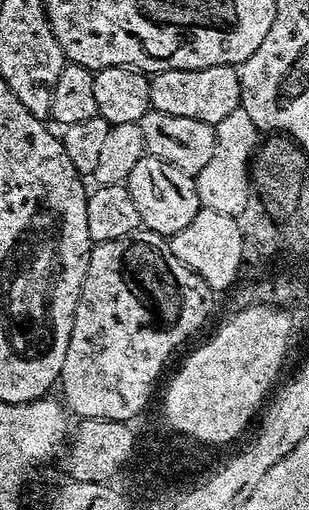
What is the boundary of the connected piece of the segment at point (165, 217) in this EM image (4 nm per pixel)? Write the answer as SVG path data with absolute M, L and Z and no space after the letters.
M147 154L134 162L134 170L130 170L126 187L130 198L134 198L141 225L165 238L172 237L182 230L182 226L194 222L194 214L198 214L202 207L193 176L178 170L178 166L170 166L170 162L162 162Z

